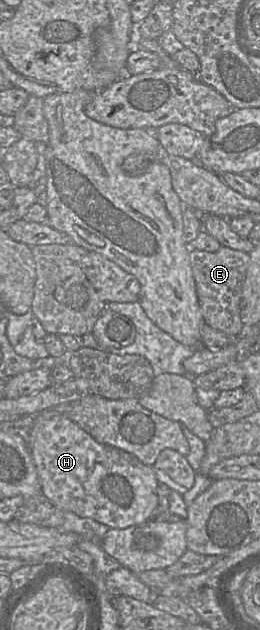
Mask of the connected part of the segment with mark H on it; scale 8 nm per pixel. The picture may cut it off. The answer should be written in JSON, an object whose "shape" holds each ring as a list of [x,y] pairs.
{"shape":[[[58,413],[51,418],[37,415],[28,433],[28,446],[41,481],[42,494],[56,508],[117,529],[139,525],[150,519],[158,506],[159,486],[152,466],[142,463],[136,456],[122,449],[97,442],[66,414]]]}

